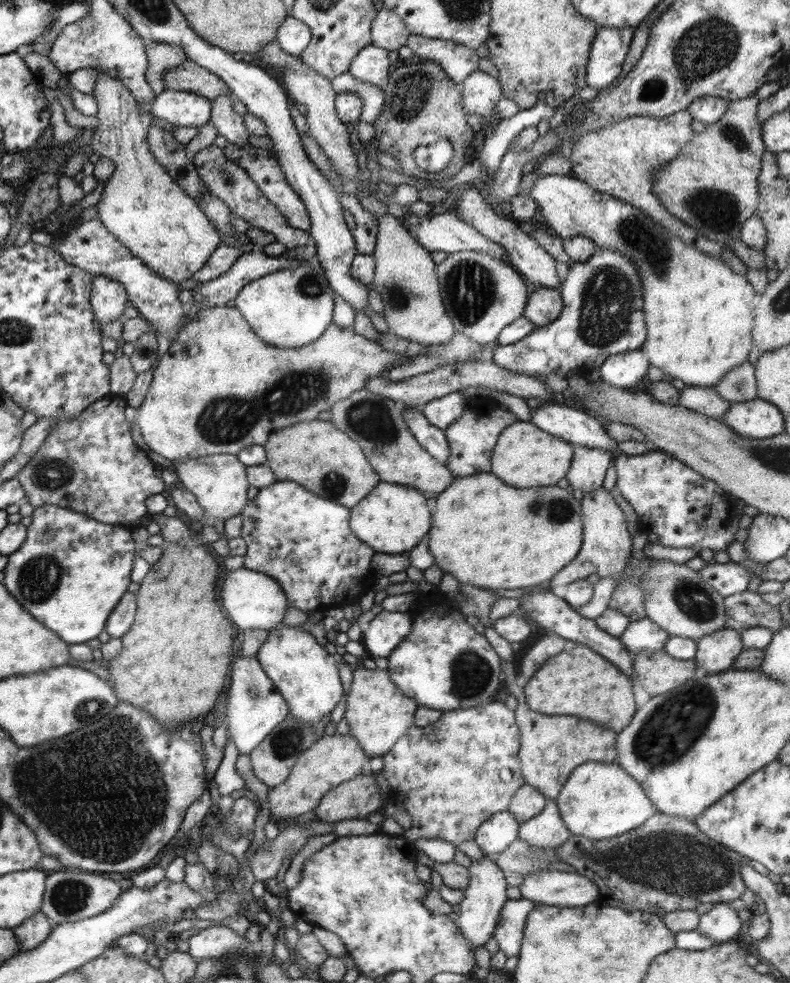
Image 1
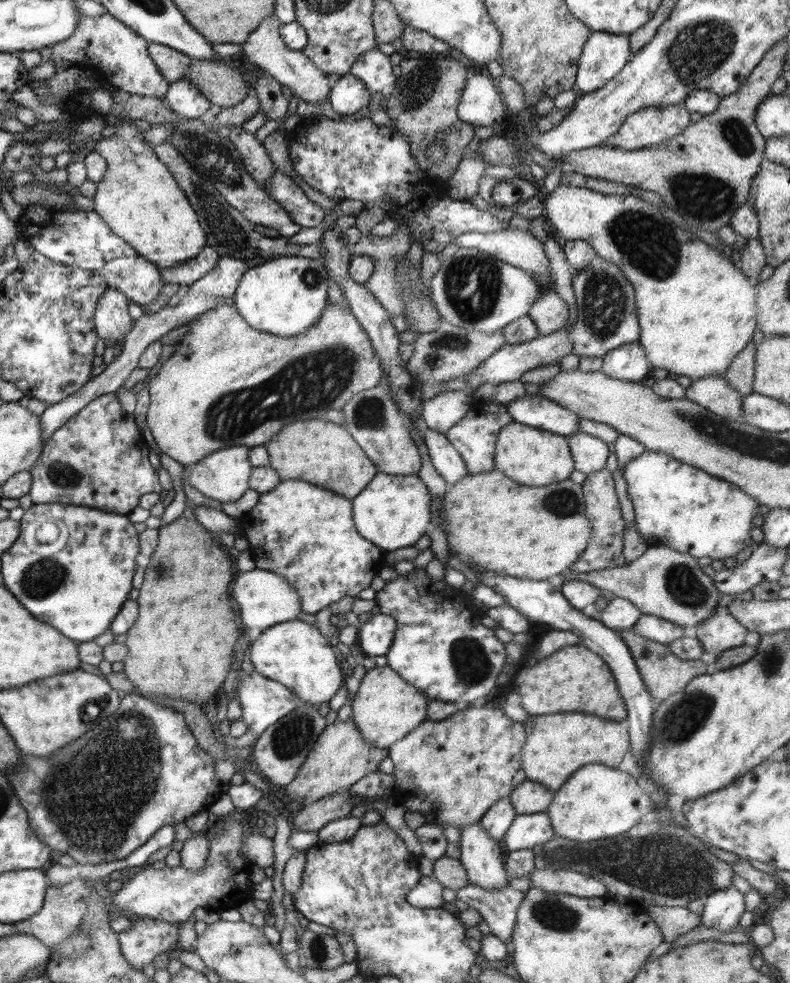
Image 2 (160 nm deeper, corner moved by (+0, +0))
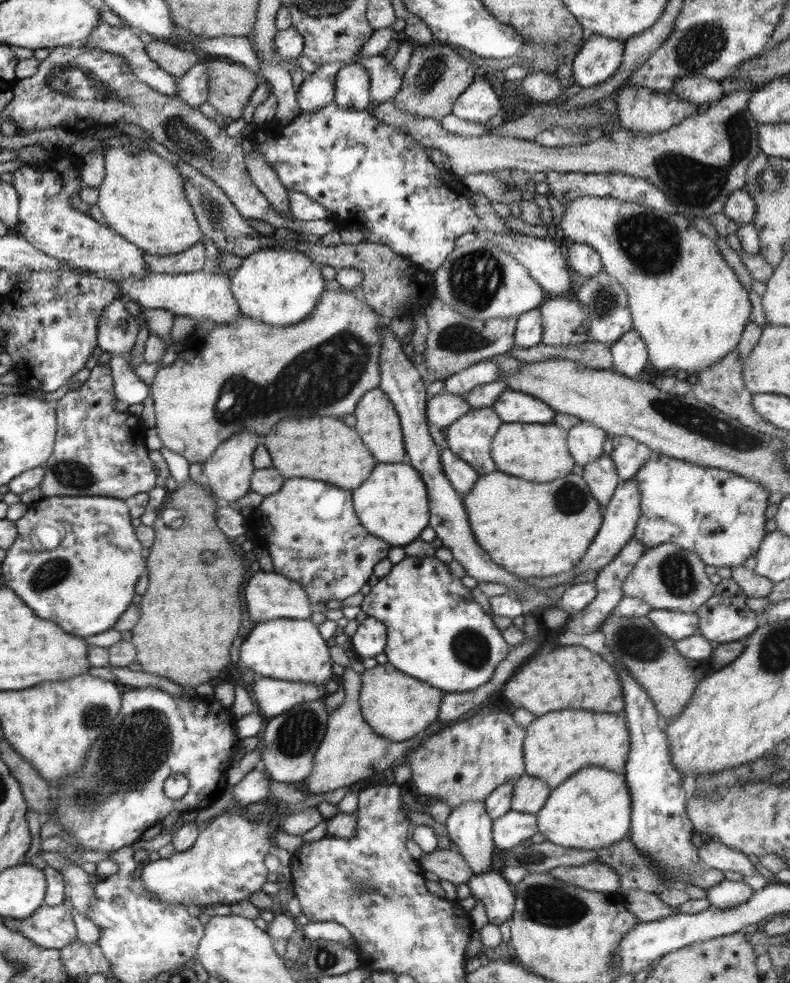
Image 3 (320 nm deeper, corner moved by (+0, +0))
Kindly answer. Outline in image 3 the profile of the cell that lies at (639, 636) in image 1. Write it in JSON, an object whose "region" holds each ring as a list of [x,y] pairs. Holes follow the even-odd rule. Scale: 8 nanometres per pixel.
{"region":[[[652,609],[647,617],[663,635],[672,640],[684,640],[699,632],[697,613]]]}

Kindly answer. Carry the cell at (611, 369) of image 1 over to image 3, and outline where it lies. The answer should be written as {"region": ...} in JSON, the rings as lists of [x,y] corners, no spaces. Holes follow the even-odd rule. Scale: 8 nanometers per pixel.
{"region":[[[633,328],[610,346],[613,370],[634,378],[648,364],[647,346],[644,339]]]}

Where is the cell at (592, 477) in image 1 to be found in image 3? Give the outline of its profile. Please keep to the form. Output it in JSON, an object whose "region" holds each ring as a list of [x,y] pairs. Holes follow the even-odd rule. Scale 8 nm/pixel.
{"region":[[[580,421],[567,431],[567,445],[574,463],[579,466],[592,464],[604,450],[602,445],[608,433],[588,421]]]}

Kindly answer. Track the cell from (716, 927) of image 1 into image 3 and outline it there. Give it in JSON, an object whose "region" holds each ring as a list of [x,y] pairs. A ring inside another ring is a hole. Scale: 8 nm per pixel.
{"region":[[[724,879],[712,888],[708,888],[708,900],[710,907],[727,909],[733,906],[744,904],[752,895],[754,890],[744,881],[732,881]]]}

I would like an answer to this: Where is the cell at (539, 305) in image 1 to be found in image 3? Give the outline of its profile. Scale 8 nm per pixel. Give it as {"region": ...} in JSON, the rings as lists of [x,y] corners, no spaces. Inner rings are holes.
{"region":[[[547,297],[539,306],[542,315],[542,344],[554,347],[578,346],[589,338],[589,316],[584,314],[575,299],[567,297]]]}

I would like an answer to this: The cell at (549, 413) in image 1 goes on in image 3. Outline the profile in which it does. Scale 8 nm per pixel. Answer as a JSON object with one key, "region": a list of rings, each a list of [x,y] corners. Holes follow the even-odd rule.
{"region":[[[506,389],[491,406],[504,423],[552,423],[555,410],[523,392]]]}

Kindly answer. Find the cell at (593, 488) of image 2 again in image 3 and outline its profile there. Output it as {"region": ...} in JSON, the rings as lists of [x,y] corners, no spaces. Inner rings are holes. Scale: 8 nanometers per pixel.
{"region":[[[604,453],[592,464],[586,464],[582,476],[590,494],[596,498],[598,504],[604,509],[608,502],[612,500],[612,496],[614,496],[614,492],[621,482],[612,457]]]}

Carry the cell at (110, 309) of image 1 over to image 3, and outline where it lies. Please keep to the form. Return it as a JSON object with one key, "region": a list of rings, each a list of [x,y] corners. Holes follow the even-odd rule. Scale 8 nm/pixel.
{"region":[[[122,297],[105,308],[98,331],[98,346],[111,356],[128,354],[138,336],[138,320],[124,308]]]}

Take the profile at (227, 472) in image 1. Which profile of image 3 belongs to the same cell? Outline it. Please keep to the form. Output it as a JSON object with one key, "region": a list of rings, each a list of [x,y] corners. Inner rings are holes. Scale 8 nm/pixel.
{"region":[[[242,429],[238,434],[219,444],[214,455],[202,464],[204,482],[218,501],[232,505],[238,498],[244,497],[251,491],[251,476],[255,470],[252,456],[263,437]]]}

